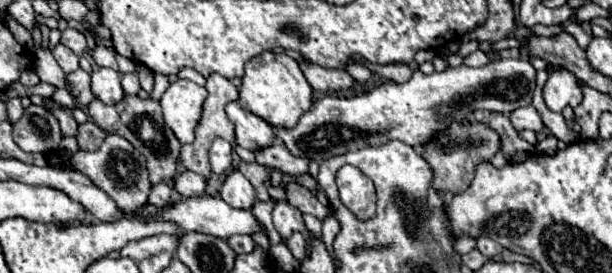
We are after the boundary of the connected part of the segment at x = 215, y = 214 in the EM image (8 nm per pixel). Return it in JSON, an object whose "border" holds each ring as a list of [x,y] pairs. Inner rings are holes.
{"border":[[[177,197],[171,203],[171,207],[163,211],[163,219],[175,221],[183,231],[199,231],[199,233],[221,237],[221,239],[229,239],[235,233],[253,235],[253,233],[265,231],[265,227],[255,219],[255,215],[251,211],[235,209],[235,207],[227,205],[221,197],[193,197],[193,199]]]}

